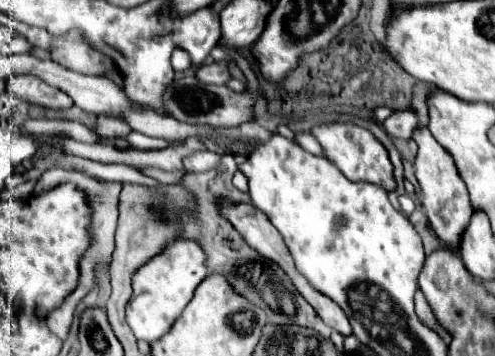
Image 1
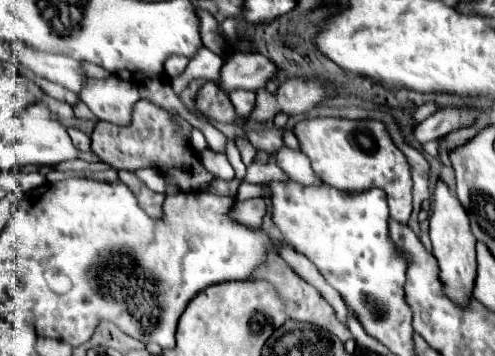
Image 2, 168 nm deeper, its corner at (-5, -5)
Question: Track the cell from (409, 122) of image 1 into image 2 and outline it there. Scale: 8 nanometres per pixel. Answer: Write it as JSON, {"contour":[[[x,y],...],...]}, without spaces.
{"contour":[[[446,108],[446,110],[438,110],[432,116],[428,116],[426,120],[418,122],[412,130],[412,136],[416,138],[416,142],[424,144],[430,140],[436,140],[460,126],[468,126],[472,124],[476,118],[476,112],[466,112],[466,110],[454,110],[454,108]]]}

